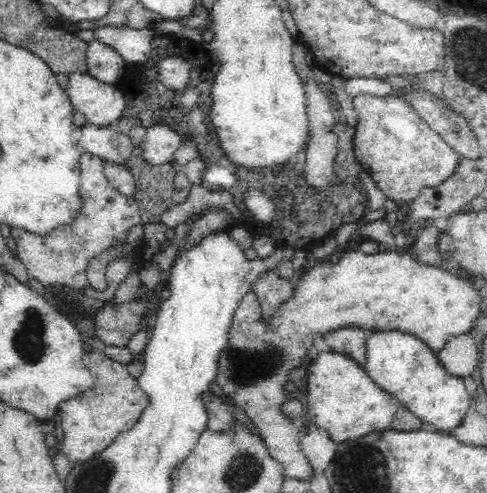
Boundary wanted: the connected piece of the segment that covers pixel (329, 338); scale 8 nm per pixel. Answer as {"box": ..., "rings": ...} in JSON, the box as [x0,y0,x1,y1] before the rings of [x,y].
{"box":[324,328,368,368],"rings":[[[340,328],[334,332],[324,334],[325,343],[330,351],[338,352],[356,361],[362,368],[367,358],[366,336],[368,332],[363,328]]]}

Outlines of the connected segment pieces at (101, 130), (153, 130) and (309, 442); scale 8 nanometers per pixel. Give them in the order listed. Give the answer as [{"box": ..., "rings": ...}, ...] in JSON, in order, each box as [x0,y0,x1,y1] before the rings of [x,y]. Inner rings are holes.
[{"box":[80,122,134,165],"rings":[[[87,122],[81,127],[80,132],[80,149],[99,156],[103,161],[123,165],[133,154],[134,147],[124,131],[117,134],[110,126],[99,127]]]},{"box":[142,122,181,166],"rings":[[[152,122],[152,126],[146,130],[142,157],[146,159],[146,163],[154,166],[173,163],[173,156],[180,148],[181,140],[175,130],[166,123]]]},{"box":[300,424,337,473],"rings":[[[312,424],[306,429],[306,434],[300,437],[300,446],[310,466],[318,473],[323,472],[334,460],[337,451],[337,444],[330,435]]]}]

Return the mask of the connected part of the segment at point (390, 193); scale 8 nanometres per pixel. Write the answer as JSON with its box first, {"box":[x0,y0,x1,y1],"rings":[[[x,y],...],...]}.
{"box":[352,93,460,204],"rings":[[[394,93],[384,98],[360,94],[352,100],[357,115],[357,123],[354,126],[354,155],[388,199],[406,204],[409,200],[416,198],[424,186],[434,188],[456,172],[460,156],[422,118],[419,118],[418,114],[398,94]]]}

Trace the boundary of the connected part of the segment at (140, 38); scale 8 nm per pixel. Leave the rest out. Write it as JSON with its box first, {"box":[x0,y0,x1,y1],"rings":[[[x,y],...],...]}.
{"box":[93,25,155,64],"rings":[[[127,25],[93,28],[98,41],[117,50],[127,64],[144,64],[151,57],[151,42],[155,29],[136,30]]]}

